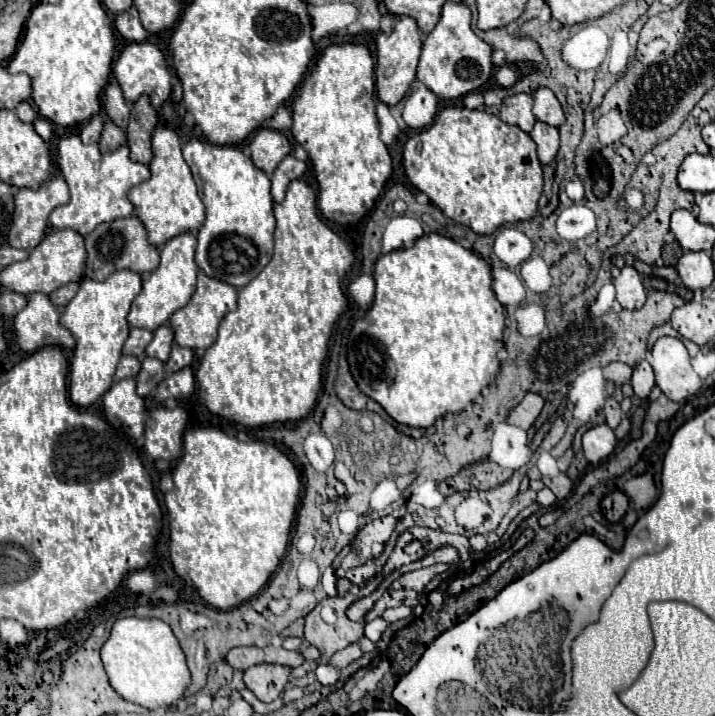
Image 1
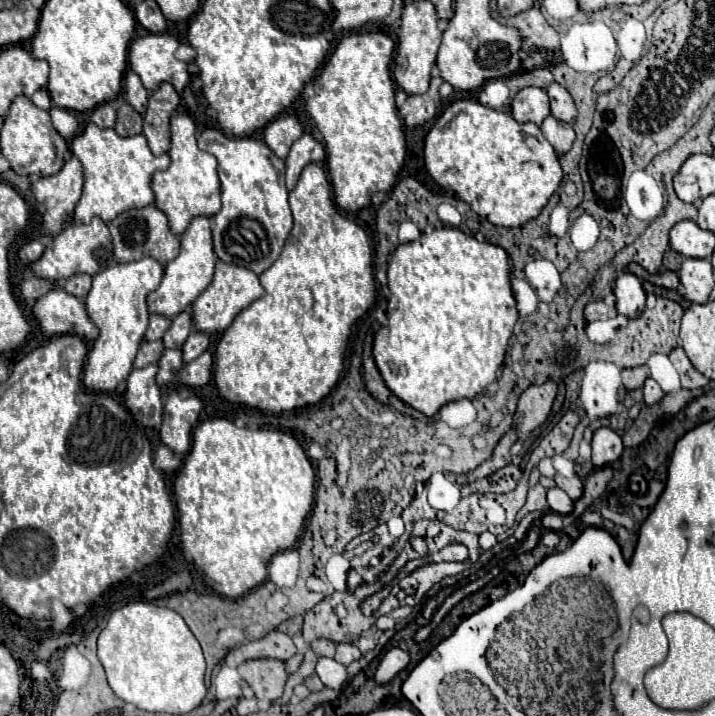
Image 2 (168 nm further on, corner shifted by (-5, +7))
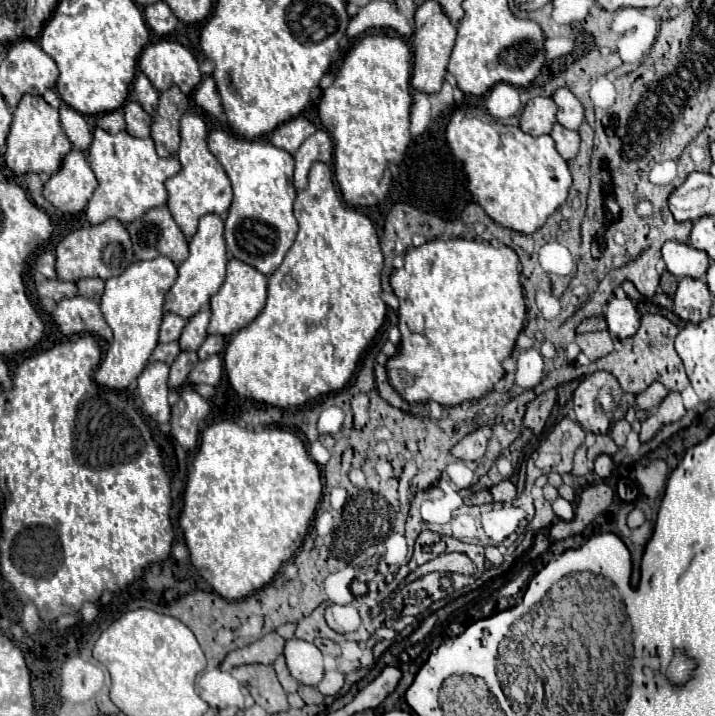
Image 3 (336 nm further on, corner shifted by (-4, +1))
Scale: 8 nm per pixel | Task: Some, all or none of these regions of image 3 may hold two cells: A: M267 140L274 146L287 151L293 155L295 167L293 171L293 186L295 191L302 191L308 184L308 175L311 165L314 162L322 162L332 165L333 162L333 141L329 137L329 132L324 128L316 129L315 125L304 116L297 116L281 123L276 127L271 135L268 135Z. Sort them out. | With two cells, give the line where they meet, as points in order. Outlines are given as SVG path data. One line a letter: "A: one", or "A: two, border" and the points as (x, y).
A: two, border (317, 129), (299, 145), (293, 156)

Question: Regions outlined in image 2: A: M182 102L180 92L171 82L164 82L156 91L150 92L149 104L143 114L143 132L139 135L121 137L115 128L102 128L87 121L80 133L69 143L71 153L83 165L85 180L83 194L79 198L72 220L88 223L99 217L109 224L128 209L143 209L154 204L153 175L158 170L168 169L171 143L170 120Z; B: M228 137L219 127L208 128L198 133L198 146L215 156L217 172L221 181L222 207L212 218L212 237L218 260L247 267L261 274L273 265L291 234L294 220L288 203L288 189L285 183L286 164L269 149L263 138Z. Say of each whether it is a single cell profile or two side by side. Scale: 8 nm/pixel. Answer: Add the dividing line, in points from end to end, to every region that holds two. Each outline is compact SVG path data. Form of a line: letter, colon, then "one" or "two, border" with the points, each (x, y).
A: two, border (141, 134), (146, 138), (148, 148), (155, 155), (167, 153)
B: one

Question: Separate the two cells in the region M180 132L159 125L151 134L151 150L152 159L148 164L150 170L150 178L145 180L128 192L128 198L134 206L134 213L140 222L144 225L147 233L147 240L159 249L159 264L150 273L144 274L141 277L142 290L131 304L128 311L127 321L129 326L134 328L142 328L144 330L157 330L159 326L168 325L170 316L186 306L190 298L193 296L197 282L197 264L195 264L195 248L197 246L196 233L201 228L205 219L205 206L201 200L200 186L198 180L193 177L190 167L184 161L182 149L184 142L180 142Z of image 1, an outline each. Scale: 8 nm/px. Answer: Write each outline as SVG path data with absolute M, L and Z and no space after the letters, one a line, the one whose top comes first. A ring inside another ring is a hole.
M155 127L151 134L152 159L148 164L151 176L141 184L133 186L127 195L134 206L133 215L144 225L148 242L158 249L174 236L186 233L196 235L205 219L200 186L184 161L184 142L180 142L180 135L180 132L170 127Z
M186 233L174 236L160 247L158 267L141 277L142 290L134 297L127 315L129 326L157 330L159 326L168 325L170 316L188 304L194 294L199 271L195 264L196 246L196 236Z

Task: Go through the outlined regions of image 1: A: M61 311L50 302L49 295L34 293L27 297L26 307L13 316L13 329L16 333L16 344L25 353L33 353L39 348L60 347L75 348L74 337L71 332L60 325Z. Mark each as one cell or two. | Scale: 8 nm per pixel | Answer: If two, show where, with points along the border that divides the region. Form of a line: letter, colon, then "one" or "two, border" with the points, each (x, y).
A: one

